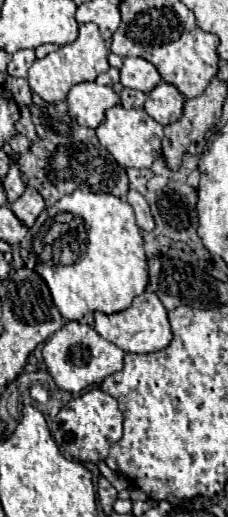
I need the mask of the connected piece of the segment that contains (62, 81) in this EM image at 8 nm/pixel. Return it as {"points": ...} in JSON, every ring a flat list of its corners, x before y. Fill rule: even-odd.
{"points":[[86,22,86,24,80,24,80,34,76,42,60,46,58,50,50,52,44,60,36,60,32,64,32,68,28,70,28,84,32,92,36,92,44,102,58,102,58,100,66,100,70,86,86,80,96,80,96,76,106,72,108,68,110,64,108,64,106,42,100,36,96,24]]}

